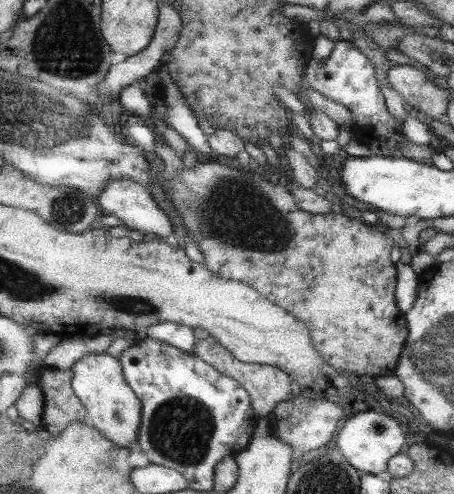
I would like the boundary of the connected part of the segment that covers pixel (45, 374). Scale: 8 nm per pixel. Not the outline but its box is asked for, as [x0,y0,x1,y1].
[37,367,87,437]

